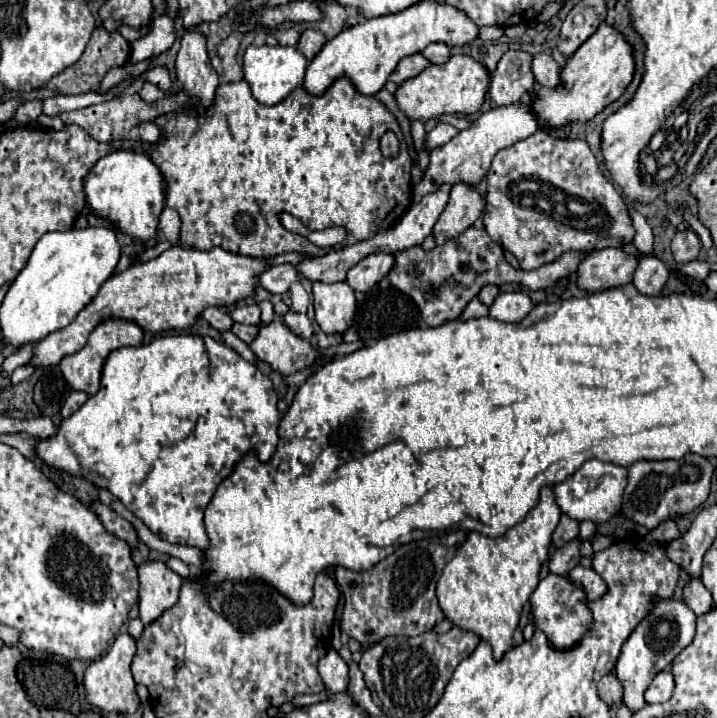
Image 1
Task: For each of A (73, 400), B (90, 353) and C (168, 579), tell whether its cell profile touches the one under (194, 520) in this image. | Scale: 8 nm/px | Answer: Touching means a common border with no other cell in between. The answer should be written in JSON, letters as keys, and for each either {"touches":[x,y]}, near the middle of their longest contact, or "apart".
{"A":{"touches":[75,410]},"B":{"touches":[104,363]},"C":"apart"}

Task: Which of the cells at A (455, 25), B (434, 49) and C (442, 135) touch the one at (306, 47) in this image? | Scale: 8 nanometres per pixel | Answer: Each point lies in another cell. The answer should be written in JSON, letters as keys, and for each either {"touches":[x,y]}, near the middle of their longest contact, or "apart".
{"A":{"touches":[318,51]},"B":"apart","C":"apart"}

